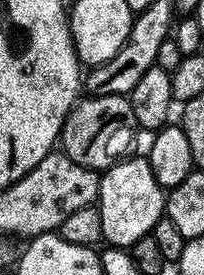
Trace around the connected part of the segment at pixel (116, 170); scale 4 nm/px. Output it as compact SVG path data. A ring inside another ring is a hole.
M124 157L102 172L97 200L97 206L101 213L101 229L103 230L104 240L110 246L124 249L131 248L141 237L152 234L157 221L164 218L165 215L165 189L157 181L157 177L153 177L153 169L149 165L149 161L145 157L131 158Z

